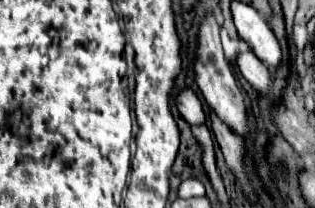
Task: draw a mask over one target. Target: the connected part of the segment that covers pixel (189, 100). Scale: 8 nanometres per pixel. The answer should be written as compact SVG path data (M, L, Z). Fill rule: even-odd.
M183 89L181 93L175 95L175 105L181 113L181 117L189 123L189 125L201 125L205 123L205 111L201 101L197 99L197 95L191 89Z

